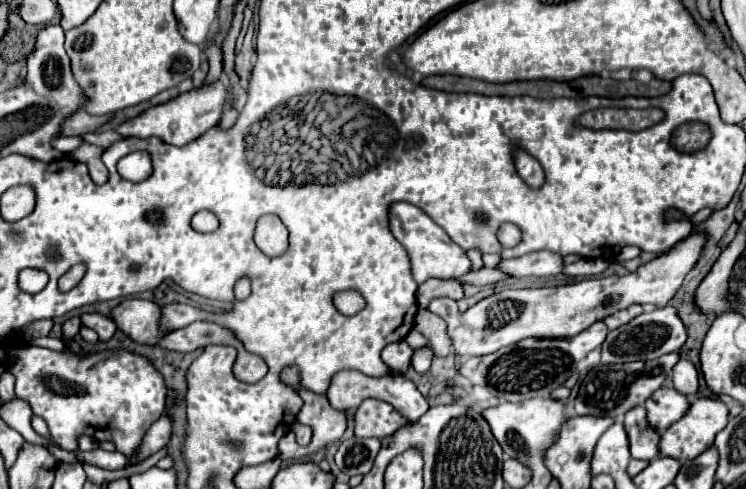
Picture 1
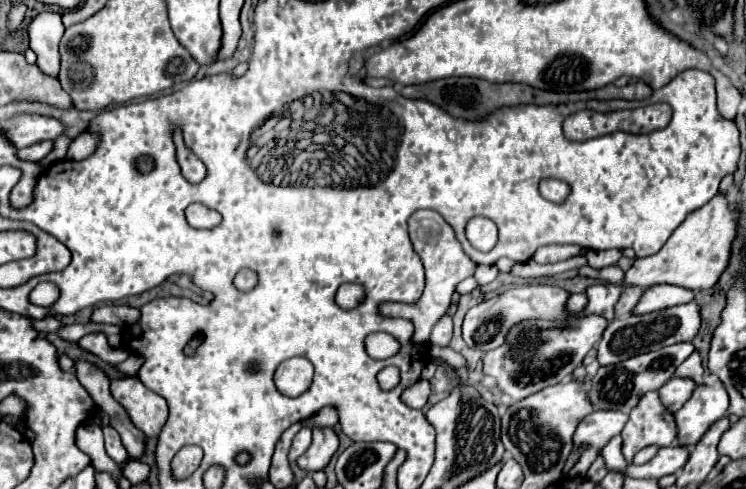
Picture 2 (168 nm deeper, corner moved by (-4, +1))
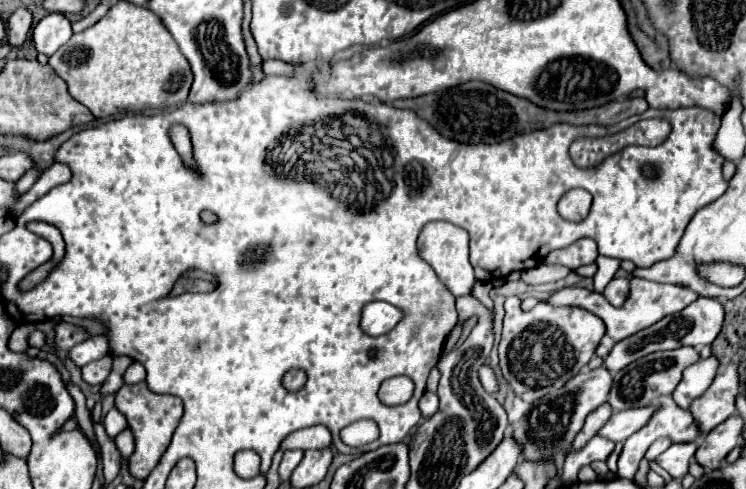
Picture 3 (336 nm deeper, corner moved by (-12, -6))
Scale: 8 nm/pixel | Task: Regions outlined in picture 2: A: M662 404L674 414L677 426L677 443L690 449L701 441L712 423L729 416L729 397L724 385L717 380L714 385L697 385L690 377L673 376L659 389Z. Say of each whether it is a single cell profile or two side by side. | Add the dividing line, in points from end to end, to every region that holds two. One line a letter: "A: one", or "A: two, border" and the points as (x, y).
A: two, border (697, 386), (683, 405), (672, 413)

